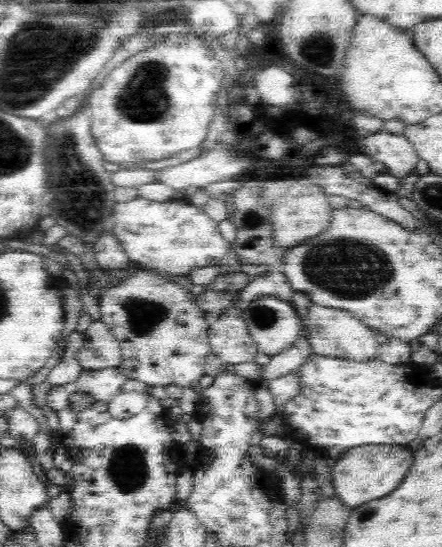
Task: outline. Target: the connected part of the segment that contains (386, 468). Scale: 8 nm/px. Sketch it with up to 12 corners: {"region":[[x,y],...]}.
{"region":[[348,449],[330,470],[350,510],[386,496],[408,474],[413,450]]}

